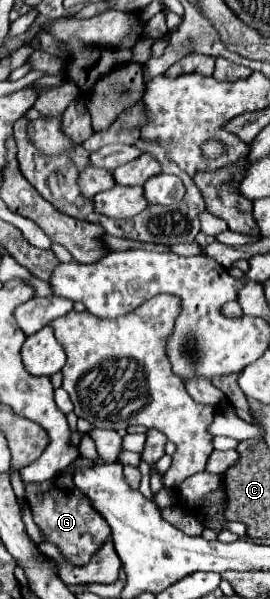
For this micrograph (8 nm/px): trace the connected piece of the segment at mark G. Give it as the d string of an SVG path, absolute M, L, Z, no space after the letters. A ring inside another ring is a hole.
M74 469L68 475L54 477L54 479L44 481L44 483L26 483L24 487L26 487L26 497L28 497L28 503L30 503L32 515L34 515L34 523L42 529L46 539L56 543L62 549L62 553L66 555L68 561L72 561L74 565L84 565L84 563L90 561L90 557L96 553L96 549L100 549L100 545L106 539L110 539L110 529L108 529L108 523L88 505L88 499L74 487L72 473L74 473Z

